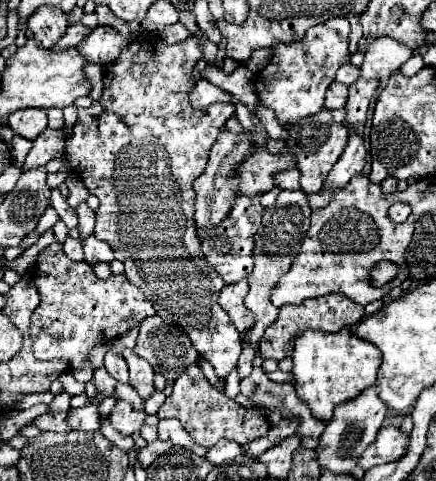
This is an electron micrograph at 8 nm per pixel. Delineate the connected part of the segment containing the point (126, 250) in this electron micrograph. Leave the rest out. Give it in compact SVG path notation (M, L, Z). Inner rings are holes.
M157 37L135 39L129 49L121 51L119 59L111 63L111 87L105 89L101 99L93 101L89 109L79 109L79 121L73 127L73 137L67 141L65 159L87 191L99 199L95 237L117 249L119 259L125 263L125 275L147 295L155 313L167 321L175 321L195 343L203 359L225 379L241 355L241 333L217 303L219 289L223 289L225 283L211 271L211 265L201 255L193 219L193 181L203 173L219 127L235 113L235 105L215 103L207 109L191 107L189 91L195 85L191 71L201 57L203 51L197 37L189 37L171 47Z

